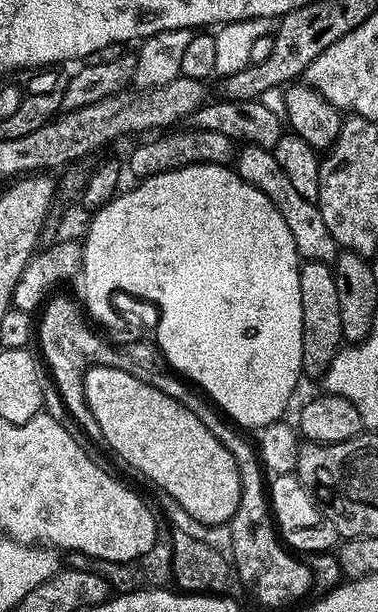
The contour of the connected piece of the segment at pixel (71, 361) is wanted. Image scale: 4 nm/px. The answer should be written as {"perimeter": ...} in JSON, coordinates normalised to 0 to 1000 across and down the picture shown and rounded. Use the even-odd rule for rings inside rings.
{"perimeter":[[[140,484],[114,500],[101,518],[101,564],[106,557],[108,570],[103,575],[111,578],[111,590],[124,608],[127,603],[138,608],[138,623],[148,627],[167,662],[198,688],[249,717],[265,714],[265,699],[225,652],[222,608],[235,596],[296,598],[304,603],[333,606],[336,611],[360,619],[373,619],[376,624],[418,634],[418,639],[429,639],[431,644],[450,645],[484,657],[495,668],[508,672],[524,685],[534,685],[566,708],[582,708],[582,721],[614,721],[614,734],[624,734],[624,727],[635,727],[635,757],[627,760],[635,796],[651,796],[656,812],[672,819],[672,809],[683,802],[677,786],[683,786],[683,779],[704,779],[704,775],[688,758],[669,722],[656,714],[635,721],[648,711],[643,706],[632,706],[627,714],[614,714],[614,706],[603,708],[614,691],[603,690],[579,673],[566,668],[561,672],[550,665],[553,657],[548,654],[540,657],[524,647],[503,645],[500,639],[492,637],[495,627],[489,624],[476,626],[479,618],[458,605],[450,605],[421,565],[397,557],[368,557],[365,560],[312,557],[312,562],[296,562],[270,554],[241,538],[246,533],[228,523],[225,513],[204,493],[201,500],[185,487],[151,484]],[[111,575],[116,575],[116,583]]]}

